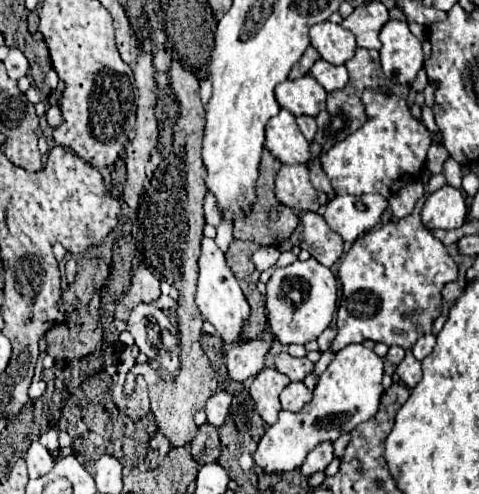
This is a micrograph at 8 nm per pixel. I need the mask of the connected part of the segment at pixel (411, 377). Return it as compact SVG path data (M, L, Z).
M411 352L405 354L405 360L395 368L395 374L399 376L399 380L409 386L409 388L415 388L417 382L421 380L421 364L413 358Z

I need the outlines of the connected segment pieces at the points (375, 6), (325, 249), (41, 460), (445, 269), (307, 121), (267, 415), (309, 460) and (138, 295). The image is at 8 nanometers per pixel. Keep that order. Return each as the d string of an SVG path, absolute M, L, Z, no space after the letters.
M369 2L357 6L353 14L343 20L343 28L355 34L359 48L379 50L381 48L379 30L387 20L389 20L389 10L381 2Z
M305 212L301 222L303 222L303 240L307 244L309 254L323 266L327 268L333 266L343 254L345 244L343 238L327 226L323 216L315 212Z
M29 446L27 454L23 458L29 468L29 478L45 476L53 468L53 458L45 446Z
M421 202L415 210L401 218L399 222L387 222L379 228L365 232L351 250L343 256L339 266L341 282L341 304L337 310L337 336L329 352L339 352L349 344L359 344L363 340L383 342L387 346L401 346L409 350L421 334L427 334L433 320L441 314L441 290L447 282L457 280L457 264L447 254L445 246L431 236L431 232L421 224Z
M297 116L297 126L301 130L301 134L311 142L315 132L317 132L317 124L315 124L315 118L313 116Z
M263 368L251 388L249 388L249 394L255 402L255 408L257 412L261 414L261 418L267 422L267 424L275 424L277 422L277 414L281 412L281 402L279 402L279 394L281 390L289 384L291 380L285 378L283 374L279 374L275 368Z
M321 442L315 450L311 450L301 466L301 472L305 476L311 476L319 470L325 470L327 464L333 460L333 442Z
M139 266L133 270L131 278L131 288L123 294L123 298L115 306L115 318L117 320L127 320L129 310L141 302L153 302L159 298L159 280L145 268Z

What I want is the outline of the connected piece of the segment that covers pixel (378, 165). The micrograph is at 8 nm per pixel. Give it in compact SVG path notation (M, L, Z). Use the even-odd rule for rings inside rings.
M365 90L361 96L361 102L365 106L367 122L353 132L349 138L343 142L337 142L327 154L321 156L323 170L327 172L331 186L335 194L381 194L385 198L391 198L395 192L399 192L407 182L417 180L421 172L425 170L425 160L427 160L427 150L433 144L433 132L429 132L423 124L421 118L413 118L407 98L403 94L395 94L391 90Z

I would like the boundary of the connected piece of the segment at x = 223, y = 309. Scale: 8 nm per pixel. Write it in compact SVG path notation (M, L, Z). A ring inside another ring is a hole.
M203 238L203 242L201 242L199 280L197 280L195 302L197 302L201 316L215 326L215 330L223 338L223 342L227 342L227 344L239 342L243 324L249 318L249 304L247 304L247 300L239 288L239 282L235 280L233 272L229 270L223 252L217 248L215 240L211 240L211 238Z

